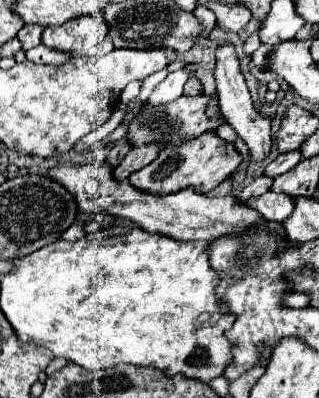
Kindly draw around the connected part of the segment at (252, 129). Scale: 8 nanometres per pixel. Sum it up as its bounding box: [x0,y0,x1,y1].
[213,44,271,162]

